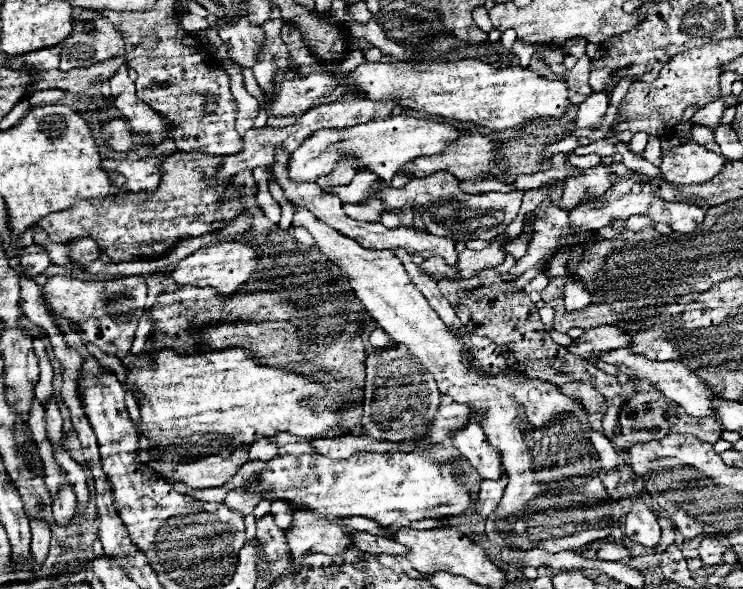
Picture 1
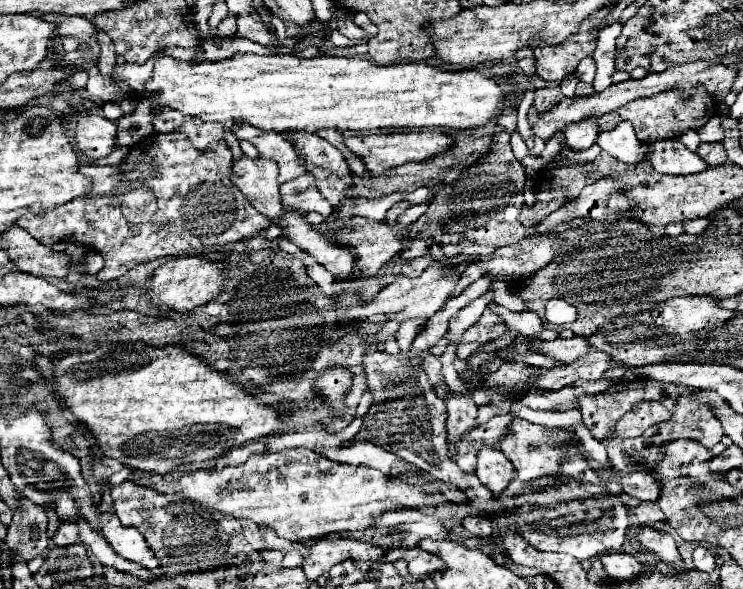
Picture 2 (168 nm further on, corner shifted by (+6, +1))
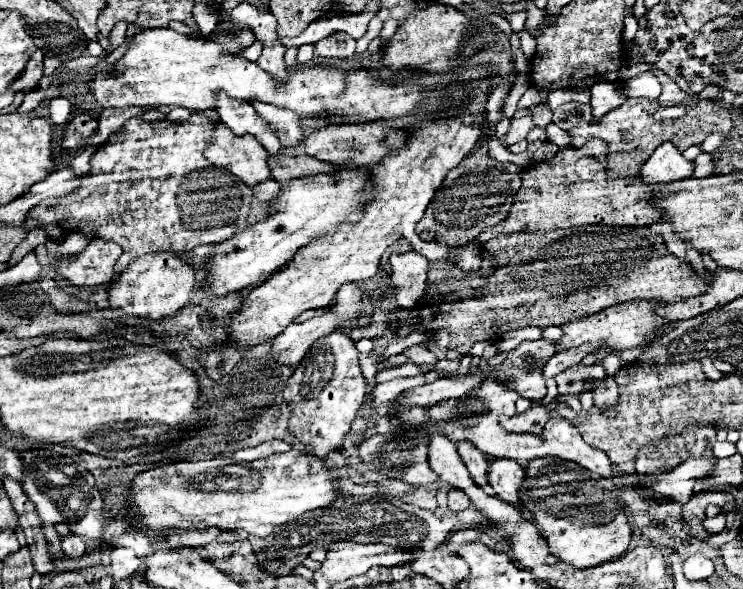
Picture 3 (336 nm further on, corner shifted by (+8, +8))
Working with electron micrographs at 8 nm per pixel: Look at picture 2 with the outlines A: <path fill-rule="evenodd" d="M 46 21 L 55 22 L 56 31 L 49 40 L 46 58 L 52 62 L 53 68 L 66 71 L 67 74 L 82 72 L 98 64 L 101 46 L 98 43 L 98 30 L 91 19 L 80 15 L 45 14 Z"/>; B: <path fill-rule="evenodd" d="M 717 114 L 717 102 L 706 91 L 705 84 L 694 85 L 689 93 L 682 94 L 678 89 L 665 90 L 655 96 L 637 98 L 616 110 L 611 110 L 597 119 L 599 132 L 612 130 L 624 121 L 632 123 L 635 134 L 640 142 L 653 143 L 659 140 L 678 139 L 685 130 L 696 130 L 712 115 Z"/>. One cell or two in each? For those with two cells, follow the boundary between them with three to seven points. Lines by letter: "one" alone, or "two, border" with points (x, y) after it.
A: one
B: one

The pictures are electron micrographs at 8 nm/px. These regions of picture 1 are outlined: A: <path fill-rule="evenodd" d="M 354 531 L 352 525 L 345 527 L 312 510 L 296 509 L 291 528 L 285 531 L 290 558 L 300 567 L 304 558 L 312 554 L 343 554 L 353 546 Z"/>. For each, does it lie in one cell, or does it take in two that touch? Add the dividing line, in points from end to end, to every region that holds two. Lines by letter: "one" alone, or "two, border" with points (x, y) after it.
A: one

